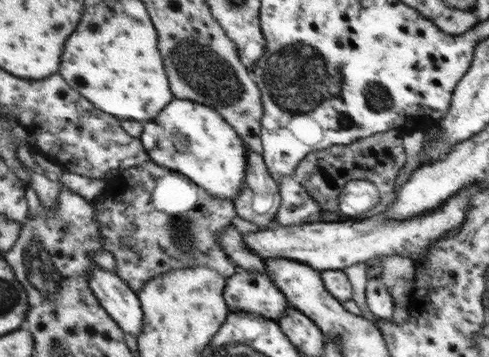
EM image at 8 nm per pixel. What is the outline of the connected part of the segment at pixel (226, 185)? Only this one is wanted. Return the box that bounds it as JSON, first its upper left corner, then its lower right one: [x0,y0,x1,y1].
[140,98,246,201]

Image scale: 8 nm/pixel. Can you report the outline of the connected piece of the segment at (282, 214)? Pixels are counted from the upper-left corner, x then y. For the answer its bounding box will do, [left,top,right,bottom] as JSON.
[275,177,321,226]

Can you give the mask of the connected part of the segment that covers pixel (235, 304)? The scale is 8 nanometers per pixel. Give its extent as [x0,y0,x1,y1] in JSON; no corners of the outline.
[225,269,292,321]

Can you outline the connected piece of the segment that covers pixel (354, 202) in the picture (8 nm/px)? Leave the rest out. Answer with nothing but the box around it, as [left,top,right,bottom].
[339,180,381,218]

